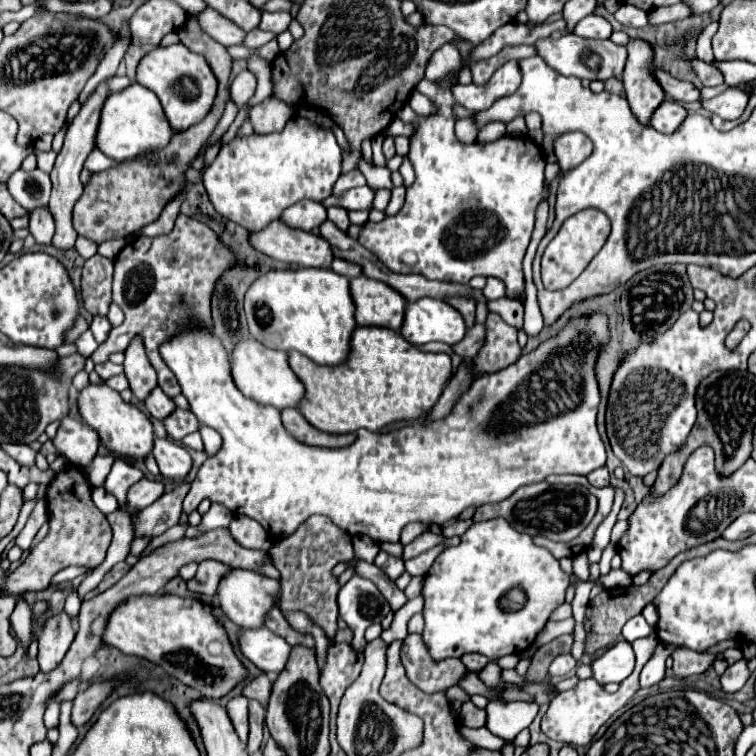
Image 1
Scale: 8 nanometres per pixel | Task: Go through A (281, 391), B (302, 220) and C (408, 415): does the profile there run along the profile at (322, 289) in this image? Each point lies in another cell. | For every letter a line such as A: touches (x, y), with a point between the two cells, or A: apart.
A: touches (269, 347)
B: apart
C: touches (326, 364)

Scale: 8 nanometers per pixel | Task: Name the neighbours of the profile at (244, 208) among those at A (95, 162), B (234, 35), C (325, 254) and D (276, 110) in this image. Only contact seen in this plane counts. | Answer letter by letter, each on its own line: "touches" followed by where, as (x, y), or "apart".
A: apart
B: apart
C: touches (264, 227)
D: touches (276, 131)

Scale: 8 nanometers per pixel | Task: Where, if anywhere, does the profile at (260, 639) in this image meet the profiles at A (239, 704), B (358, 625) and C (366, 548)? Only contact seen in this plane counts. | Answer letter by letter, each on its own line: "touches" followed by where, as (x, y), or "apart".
A: apart
B: apart
C: apart

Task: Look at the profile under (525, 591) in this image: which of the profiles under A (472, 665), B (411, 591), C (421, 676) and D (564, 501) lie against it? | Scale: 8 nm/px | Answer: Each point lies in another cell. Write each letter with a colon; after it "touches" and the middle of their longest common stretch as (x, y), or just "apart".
A: touches (476, 652)
B: touches (422, 586)
C: touches (431, 655)
D: touches (507, 522)

